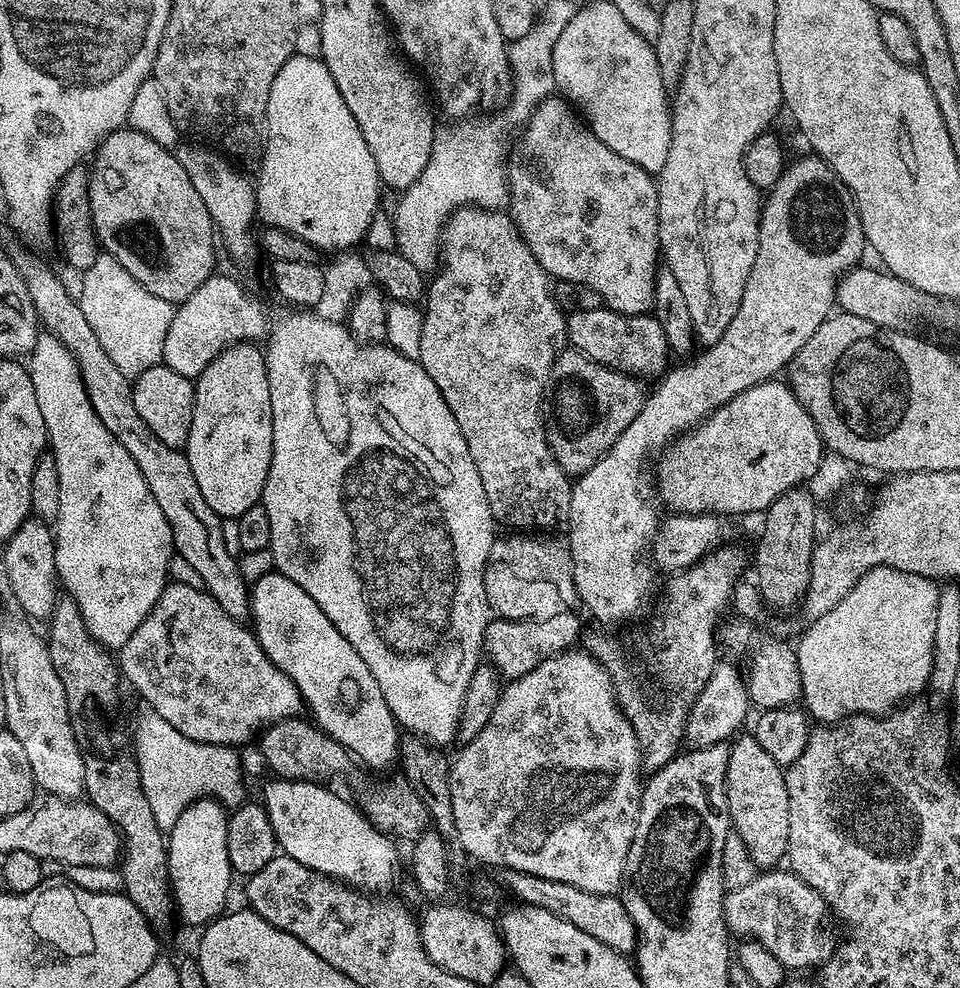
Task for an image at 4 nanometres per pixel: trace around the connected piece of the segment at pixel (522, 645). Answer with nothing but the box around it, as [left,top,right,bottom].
[483,611,581,682]

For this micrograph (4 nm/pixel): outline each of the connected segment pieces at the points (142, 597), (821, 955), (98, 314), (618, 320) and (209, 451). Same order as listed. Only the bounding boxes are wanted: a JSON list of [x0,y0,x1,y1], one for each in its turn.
[[26,330,174,650],[724,870,834,969],[82,254,174,349],[567,306,670,377],[186,342,272,518]]

